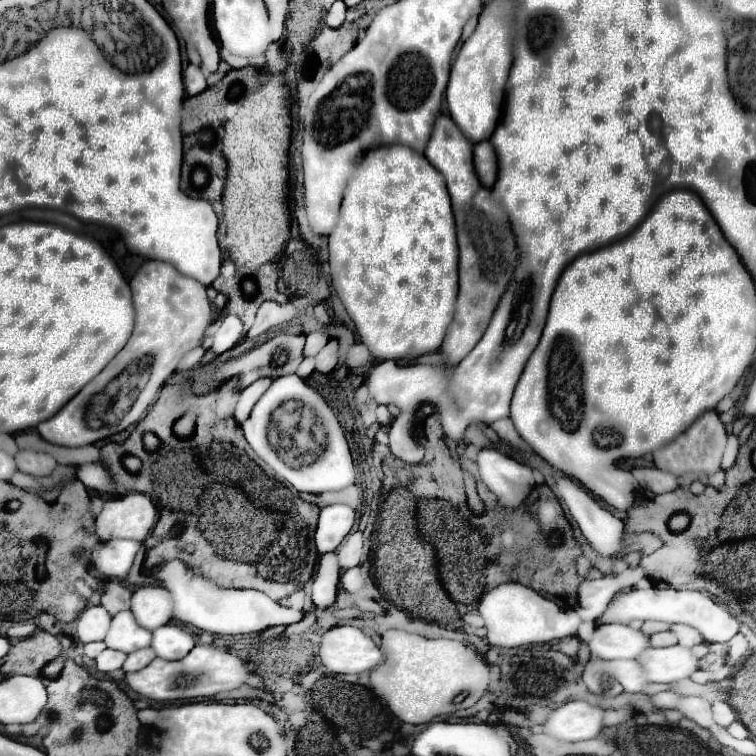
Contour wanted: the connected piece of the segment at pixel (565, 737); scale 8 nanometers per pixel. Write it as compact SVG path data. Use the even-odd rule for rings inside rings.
M570 701L554 711L550 729L552 735L560 737L562 741L594 739L604 729L604 709L586 701ZM588 729L594 729L594 733L588 733Z

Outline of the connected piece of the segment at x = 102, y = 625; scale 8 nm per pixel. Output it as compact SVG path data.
M86 607L80 617L76 619L76 637L80 643L90 641L104 641L108 629L110 629L112 617L104 607Z

